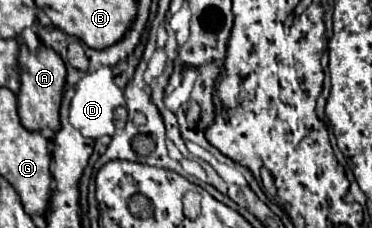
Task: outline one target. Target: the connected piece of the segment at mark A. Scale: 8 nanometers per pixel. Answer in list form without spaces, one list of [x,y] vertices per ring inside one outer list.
[[[21,46],[19,68],[21,68],[21,90],[19,90],[17,98],[19,98],[21,124],[31,132],[39,132],[43,128],[57,132],[61,128],[59,108],[61,108],[65,78],[67,78],[65,62],[61,60],[61,56],[57,52],[53,52],[47,46],[41,46],[41,50],[37,54],[31,54],[27,48]]]

